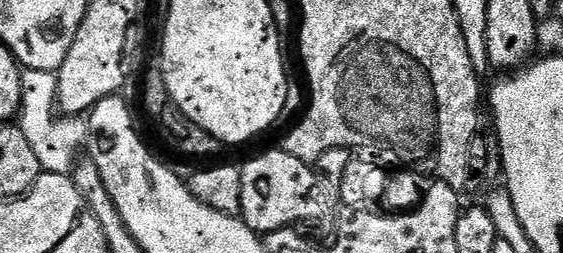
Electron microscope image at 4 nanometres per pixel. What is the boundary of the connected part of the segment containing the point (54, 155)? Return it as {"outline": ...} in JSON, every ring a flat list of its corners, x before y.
{"outline":[[32,68,26,69,23,72,23,97,21,98,21,102,19,103,19,110,17,113,17,127,23,131,25,134,25,138,29,138,29,146,33,146,33,154,37,154,37,162,39,163,40,169,43,172,61,172,64,174,70,173,72,169,75,168,77,161,80,159,81,154,79,151,84,151,85,145,89,140,89,124,86,119,82,115,78,116,68,116,66,114,60,114,57,111,57,101,59,98,59,78,58,75,54,72,46,72,45,70,33,70]]}

